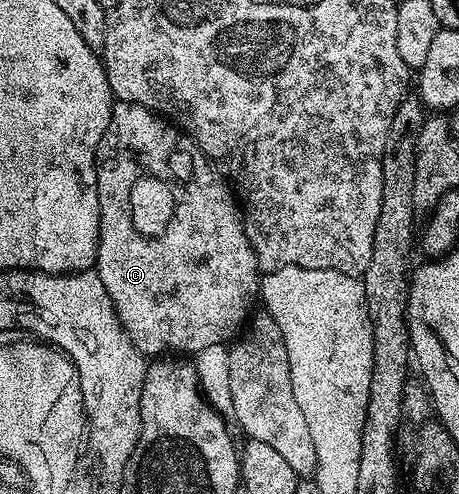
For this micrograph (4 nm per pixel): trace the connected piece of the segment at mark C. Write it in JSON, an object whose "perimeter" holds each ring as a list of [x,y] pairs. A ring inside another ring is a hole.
{"perimeter":[[[115,101],[112,116],[108,120],[108,128],[100,140],[98,153],[94,155],[94,167],[98,177],[98,199],[100,200],[96,272],[104,288],[108,288],[108,296],[112,300],[114,310],[118,313],[120,324],[135,348],[144,356],[162,356],[167,352],[178,352],[174,350],[187,350],[190,356],[194,356],[200,350],[213,350],[229,343],[243,329],[244,323],[255,309],[253,308],[254,298],[256,302],[260,294],[260,271],[256,252],[246,235],[244,215],[236,201],[235,191],[231,189],[226,179],[214,169],[210,159],[179,127],[171,124],[163,115],[131,102]]]}

